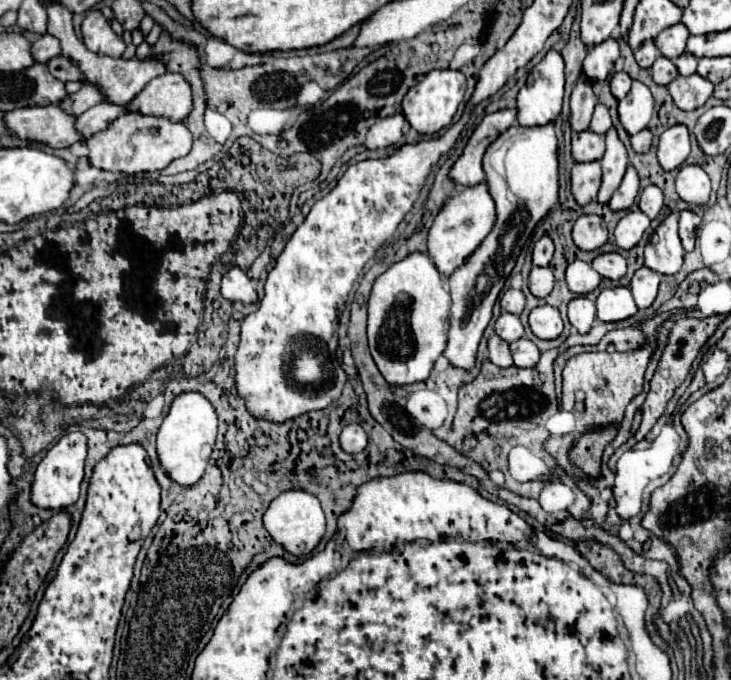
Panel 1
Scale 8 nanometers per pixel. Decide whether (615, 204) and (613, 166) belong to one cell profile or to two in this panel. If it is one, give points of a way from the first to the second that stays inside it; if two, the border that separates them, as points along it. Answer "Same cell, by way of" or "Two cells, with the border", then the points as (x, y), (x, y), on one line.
Two cells, with the border (607, 204), (610, 201), (610, 198), (614, 195), (614, 192), (620, 187), (624, 174), (626, 173), (627, 167), (629, 165)

